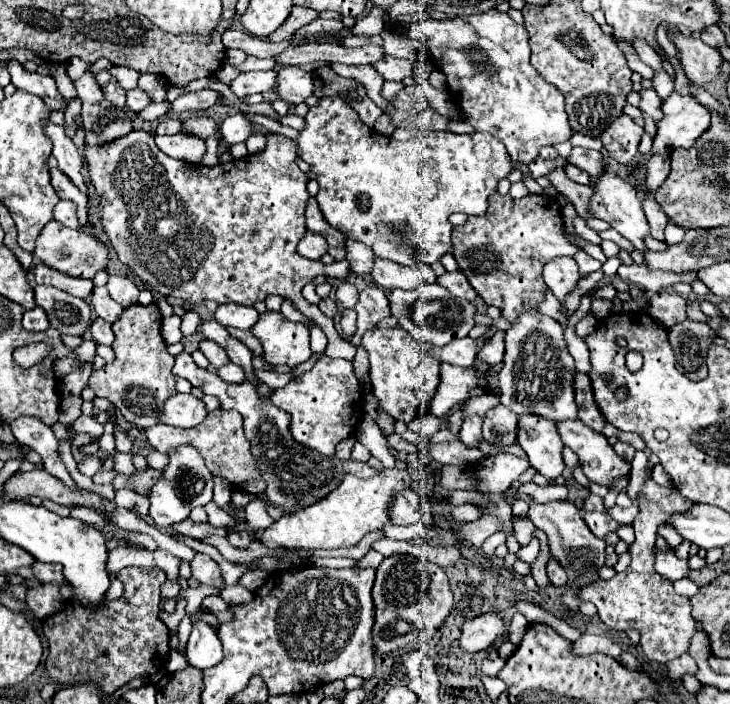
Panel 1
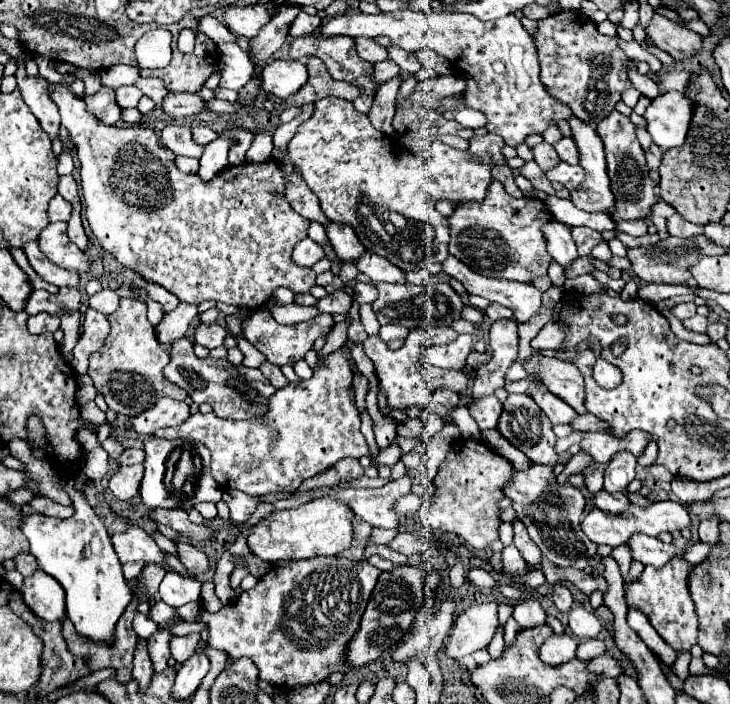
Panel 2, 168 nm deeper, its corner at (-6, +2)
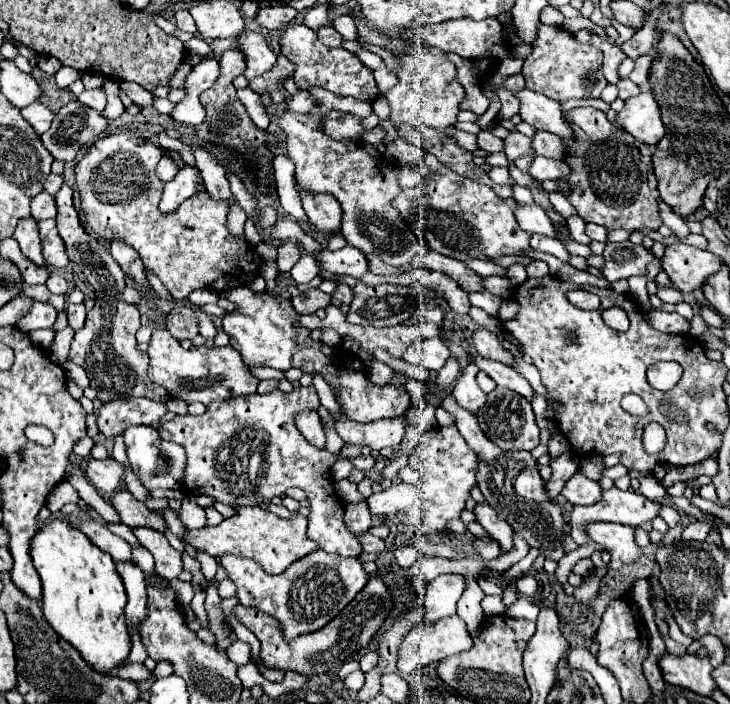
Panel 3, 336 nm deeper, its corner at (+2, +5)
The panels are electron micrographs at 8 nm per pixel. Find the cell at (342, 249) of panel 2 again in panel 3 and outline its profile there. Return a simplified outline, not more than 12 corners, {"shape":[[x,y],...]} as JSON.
{"shape":[[296,189],[310,225],[340,231],[340,203],[328,193]]}

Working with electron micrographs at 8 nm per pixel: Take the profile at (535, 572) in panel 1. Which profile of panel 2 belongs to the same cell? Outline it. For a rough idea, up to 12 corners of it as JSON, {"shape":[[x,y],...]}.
{"shape":[[514,520],[514,546],[532,568],[540,568],[542,552],[526,526]]}

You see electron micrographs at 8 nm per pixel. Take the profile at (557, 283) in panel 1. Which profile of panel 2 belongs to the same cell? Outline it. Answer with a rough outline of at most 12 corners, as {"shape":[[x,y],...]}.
{"shape":[[550,220],[544,226],[550,256],[562,268],[578,258],[570,230]]}

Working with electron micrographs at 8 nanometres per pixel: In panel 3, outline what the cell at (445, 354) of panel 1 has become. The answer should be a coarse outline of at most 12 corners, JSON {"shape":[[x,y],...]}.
{"shape":[[440,337],[416,339],[404,361],[440,371],[450,351]]}

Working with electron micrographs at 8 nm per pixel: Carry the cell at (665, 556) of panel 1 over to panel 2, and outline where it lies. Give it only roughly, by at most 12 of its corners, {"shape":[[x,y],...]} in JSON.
{"shape":[[636,534],[628,540],[632,558],[664,566],[684,550],[658,538]]}

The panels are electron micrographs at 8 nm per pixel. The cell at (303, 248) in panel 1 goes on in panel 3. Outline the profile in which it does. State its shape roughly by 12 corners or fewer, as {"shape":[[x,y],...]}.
{"shape":[[290,241],[278,245],[276,263],[288,273],[302,255]]}

